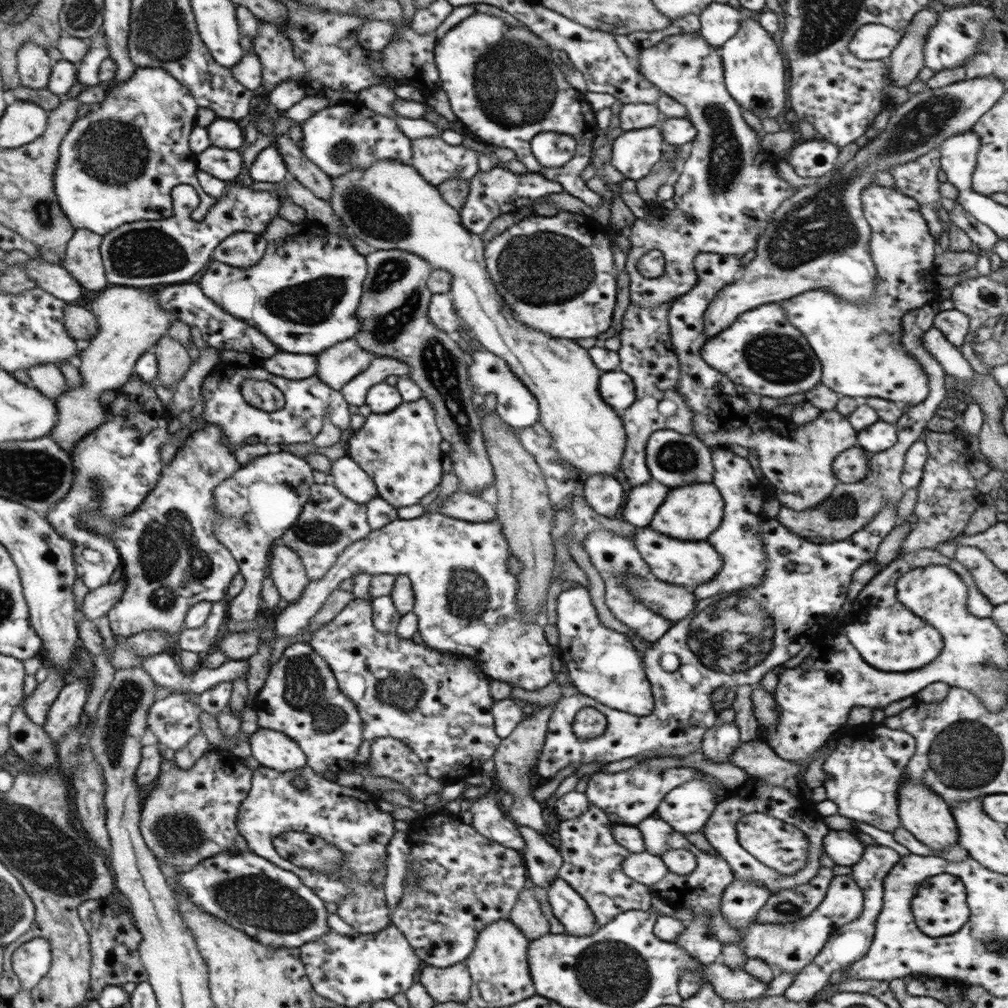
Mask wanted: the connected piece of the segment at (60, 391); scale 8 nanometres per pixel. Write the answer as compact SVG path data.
M56 363L31 367L27 373L32 380L30 385L38 388L48 399L56 400L68 391L66 380Z

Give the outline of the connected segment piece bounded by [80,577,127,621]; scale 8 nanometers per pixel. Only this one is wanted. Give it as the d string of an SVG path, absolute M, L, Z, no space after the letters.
M121 578L114 584L108 583L106 586L99 586L98 589L89 591L80 603L80 610L86 618L95 621L100 616L108 614L108 611L120 600L127 580Z

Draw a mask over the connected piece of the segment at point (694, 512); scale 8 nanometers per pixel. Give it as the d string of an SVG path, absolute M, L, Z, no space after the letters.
M696 482L668 490L666 500L656 510L649 525L652 530L681 541L706 541L721 523L725 502L713 482Z

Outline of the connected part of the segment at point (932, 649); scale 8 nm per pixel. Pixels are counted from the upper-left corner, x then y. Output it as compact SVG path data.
M923 548L898 556L884 567L855 598L850 612L844 617L843 634L854 645L861 657L873 667L884 672L910 672L926 666L942 652L944 642L940 632L931 624L914 614L899 601L896 594L897 580L918 567L944 565L958 573L966 583L968 594L967 609L976 618L991 619L994 605L976 586L967 566L956 559L942 555L937 549Z

